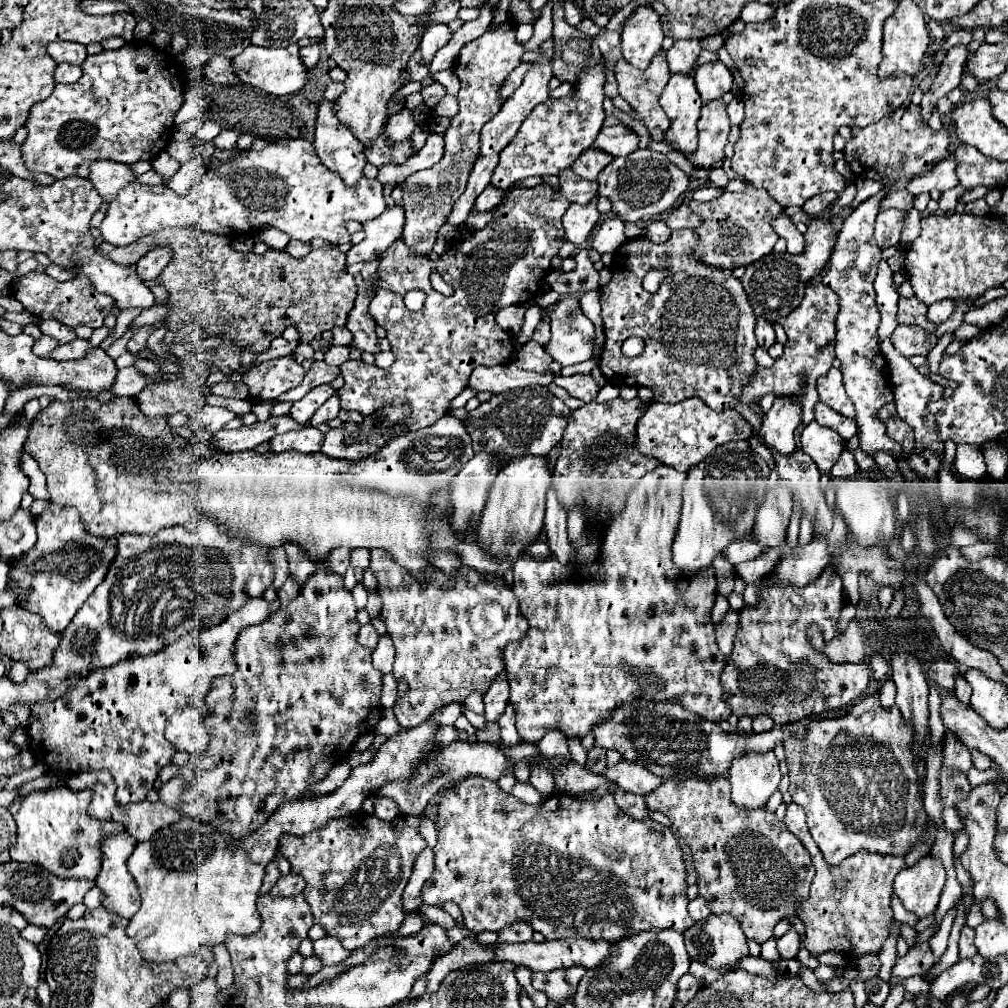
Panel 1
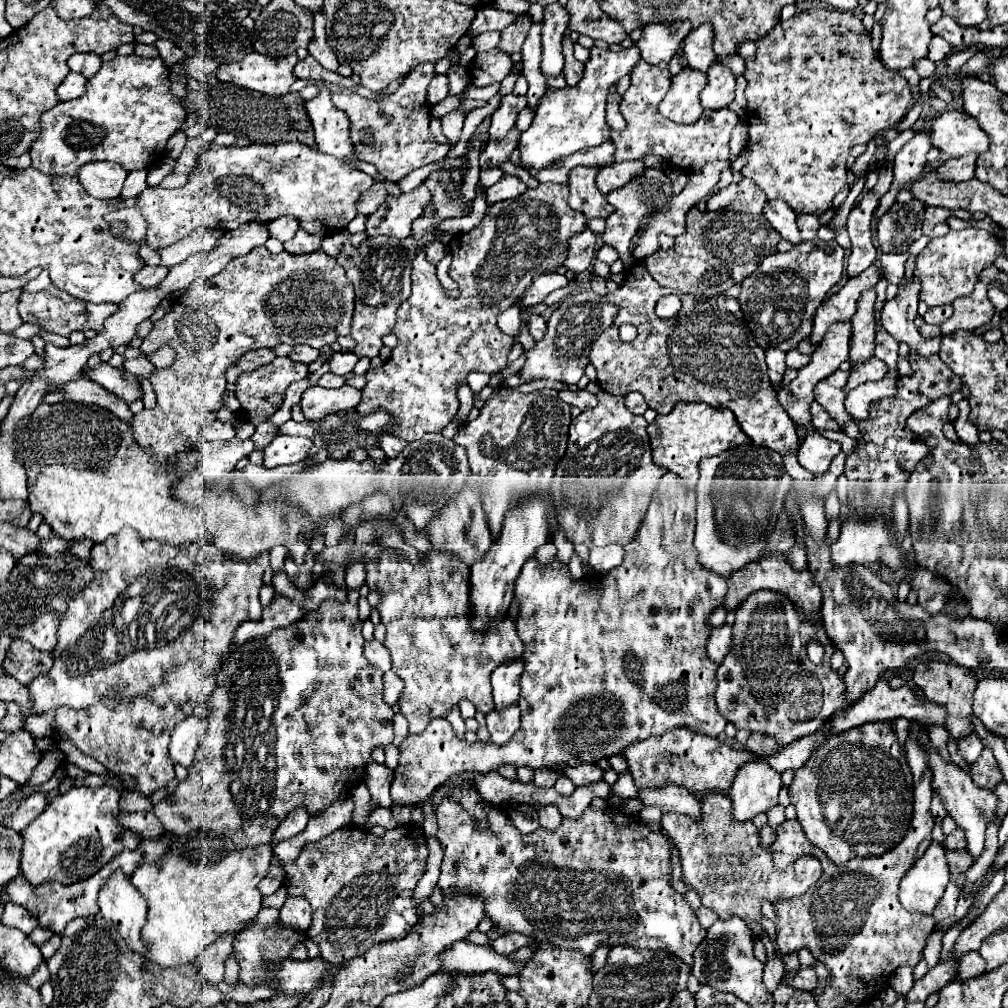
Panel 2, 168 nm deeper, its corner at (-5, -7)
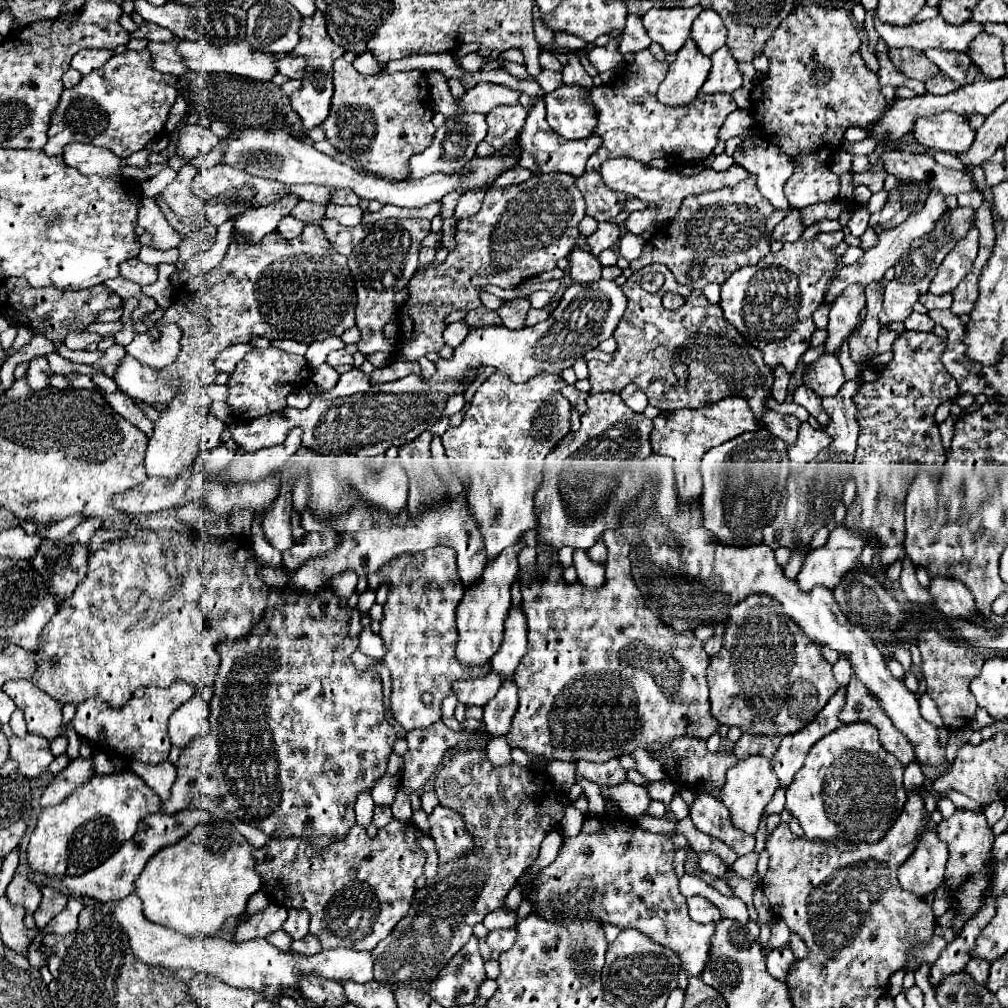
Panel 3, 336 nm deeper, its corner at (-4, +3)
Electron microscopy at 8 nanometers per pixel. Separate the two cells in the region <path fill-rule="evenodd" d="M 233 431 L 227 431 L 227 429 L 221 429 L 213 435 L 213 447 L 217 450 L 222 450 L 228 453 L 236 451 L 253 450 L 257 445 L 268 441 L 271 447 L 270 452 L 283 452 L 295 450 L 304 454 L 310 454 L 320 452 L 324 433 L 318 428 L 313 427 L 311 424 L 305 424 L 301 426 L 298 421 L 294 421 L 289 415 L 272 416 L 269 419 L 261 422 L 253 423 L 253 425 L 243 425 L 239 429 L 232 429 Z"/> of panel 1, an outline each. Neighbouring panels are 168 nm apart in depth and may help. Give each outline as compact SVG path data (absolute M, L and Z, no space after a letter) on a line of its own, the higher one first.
M289 415L272 416L253 425L243 425L239 429L221 429L213 435L213 447L228 453L236 451L253 450L264 441L271 441L278 434L294 432L301 429L298 421L294 421Z
M305 424L294 432L278 434L269 441L270 452L295 450L304 454L320 452L324 433L311 424Z

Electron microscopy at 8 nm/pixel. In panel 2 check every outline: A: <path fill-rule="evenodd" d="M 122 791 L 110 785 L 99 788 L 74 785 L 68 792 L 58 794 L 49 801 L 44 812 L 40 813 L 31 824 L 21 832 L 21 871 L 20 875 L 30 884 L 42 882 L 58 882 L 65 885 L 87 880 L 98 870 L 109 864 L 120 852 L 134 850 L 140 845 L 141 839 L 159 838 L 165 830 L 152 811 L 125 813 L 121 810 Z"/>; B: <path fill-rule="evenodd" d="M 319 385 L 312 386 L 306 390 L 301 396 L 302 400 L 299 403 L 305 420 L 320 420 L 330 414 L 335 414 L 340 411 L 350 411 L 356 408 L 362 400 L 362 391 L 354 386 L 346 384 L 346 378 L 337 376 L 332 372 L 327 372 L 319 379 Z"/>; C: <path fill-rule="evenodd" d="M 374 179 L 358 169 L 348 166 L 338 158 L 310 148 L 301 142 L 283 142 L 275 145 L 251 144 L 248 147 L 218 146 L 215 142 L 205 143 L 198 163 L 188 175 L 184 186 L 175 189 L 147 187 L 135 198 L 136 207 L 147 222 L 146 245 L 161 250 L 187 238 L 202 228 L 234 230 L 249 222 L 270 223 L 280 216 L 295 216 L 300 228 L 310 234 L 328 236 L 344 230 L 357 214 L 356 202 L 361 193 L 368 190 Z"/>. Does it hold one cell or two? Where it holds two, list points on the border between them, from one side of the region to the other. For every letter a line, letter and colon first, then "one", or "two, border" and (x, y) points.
A: two, border (123, 812), (118, 816), (118, 820), (141, 838)
B: two, border (345, 383), (335, 388), (319, 385)
C: one

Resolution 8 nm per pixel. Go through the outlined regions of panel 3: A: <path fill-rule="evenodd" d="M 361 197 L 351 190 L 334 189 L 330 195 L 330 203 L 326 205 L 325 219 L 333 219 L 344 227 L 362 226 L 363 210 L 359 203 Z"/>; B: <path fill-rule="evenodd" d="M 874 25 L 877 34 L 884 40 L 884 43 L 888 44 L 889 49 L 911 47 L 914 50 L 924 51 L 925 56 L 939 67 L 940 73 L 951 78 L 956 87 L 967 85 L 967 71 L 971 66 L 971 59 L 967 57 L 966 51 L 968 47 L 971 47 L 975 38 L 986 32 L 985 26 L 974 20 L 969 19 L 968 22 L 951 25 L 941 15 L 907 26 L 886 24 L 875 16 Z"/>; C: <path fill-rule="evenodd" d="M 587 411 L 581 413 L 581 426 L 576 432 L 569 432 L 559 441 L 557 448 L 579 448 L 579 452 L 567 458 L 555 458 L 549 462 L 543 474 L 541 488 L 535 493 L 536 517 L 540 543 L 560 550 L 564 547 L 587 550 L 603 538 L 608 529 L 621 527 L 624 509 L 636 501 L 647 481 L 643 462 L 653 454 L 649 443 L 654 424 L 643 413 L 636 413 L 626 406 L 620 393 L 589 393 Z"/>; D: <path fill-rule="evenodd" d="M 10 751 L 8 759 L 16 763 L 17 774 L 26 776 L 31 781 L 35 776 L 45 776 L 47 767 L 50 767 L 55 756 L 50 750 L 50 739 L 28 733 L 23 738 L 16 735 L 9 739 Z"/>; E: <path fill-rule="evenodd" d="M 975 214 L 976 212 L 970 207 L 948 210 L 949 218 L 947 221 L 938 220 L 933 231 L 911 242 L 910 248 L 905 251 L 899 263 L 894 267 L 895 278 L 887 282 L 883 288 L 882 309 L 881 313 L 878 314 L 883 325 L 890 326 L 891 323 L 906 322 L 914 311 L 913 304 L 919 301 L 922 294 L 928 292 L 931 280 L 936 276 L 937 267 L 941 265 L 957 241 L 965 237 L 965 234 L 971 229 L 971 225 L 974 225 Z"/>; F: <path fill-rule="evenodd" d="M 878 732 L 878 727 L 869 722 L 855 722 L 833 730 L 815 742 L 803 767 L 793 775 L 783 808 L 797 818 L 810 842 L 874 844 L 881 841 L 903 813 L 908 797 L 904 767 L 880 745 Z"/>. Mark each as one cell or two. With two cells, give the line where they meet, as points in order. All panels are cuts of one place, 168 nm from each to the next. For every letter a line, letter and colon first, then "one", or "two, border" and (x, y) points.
A: two, border (330, 201), (341, 205), (358, 204)
B: two, border (923, 50), (941, 47), (943, 49), (965, 52)
C: one
D: one
E: one
F: one

